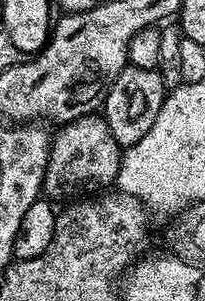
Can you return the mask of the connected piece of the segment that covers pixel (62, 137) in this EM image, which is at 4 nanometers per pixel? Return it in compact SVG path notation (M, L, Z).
M97 113L85 114L83 118L73 118L57 128L58 134L56 130L50 139L50 155L46 175L42 181L45 197L50 200L55 200L54 198L74 200L79 196L113 187L124 150L112 136L105 117Z

